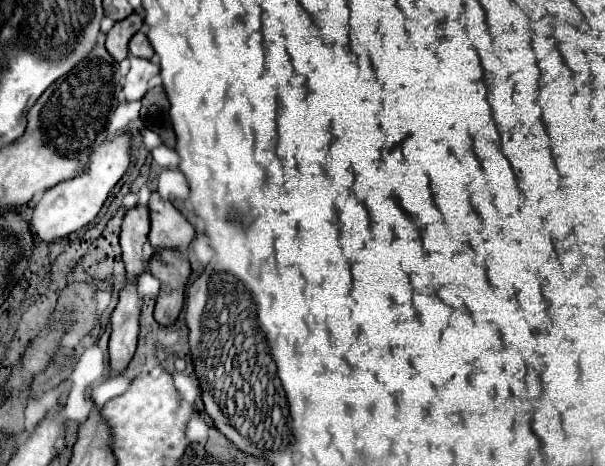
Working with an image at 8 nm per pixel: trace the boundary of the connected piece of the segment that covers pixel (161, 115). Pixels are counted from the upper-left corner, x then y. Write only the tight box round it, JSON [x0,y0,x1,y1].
[141,86,175,148]

